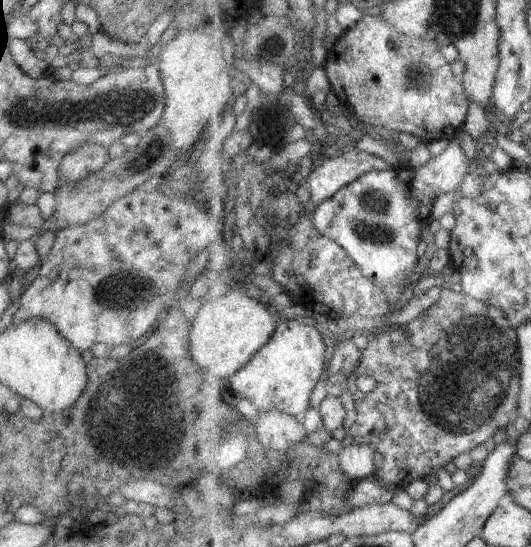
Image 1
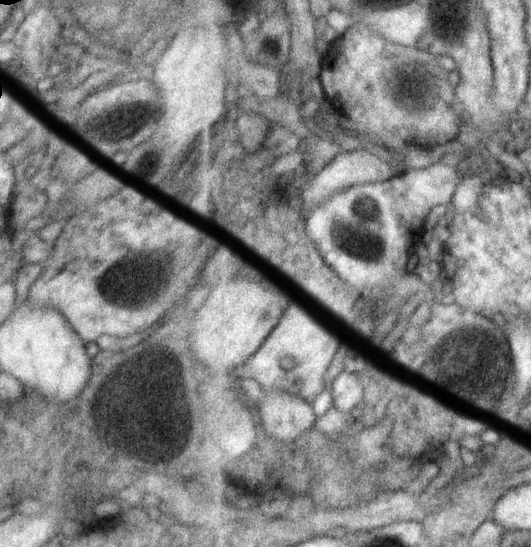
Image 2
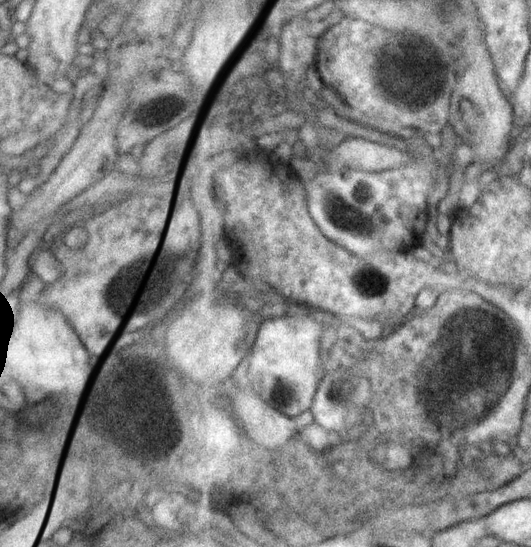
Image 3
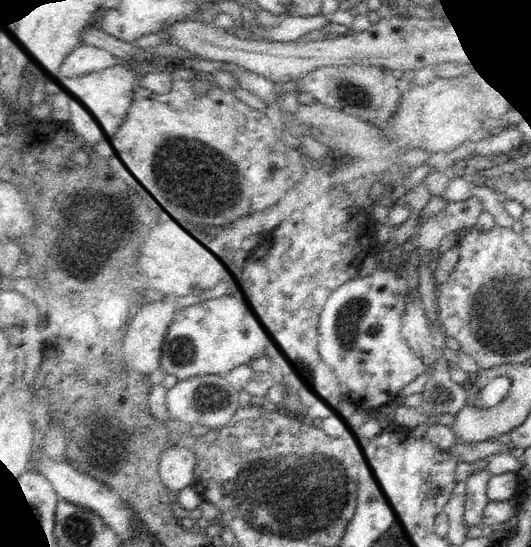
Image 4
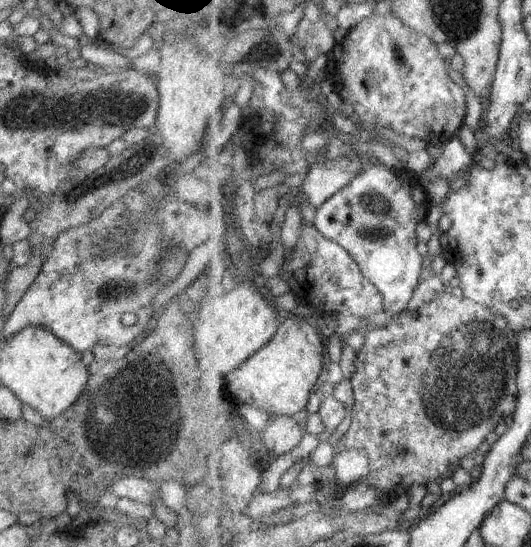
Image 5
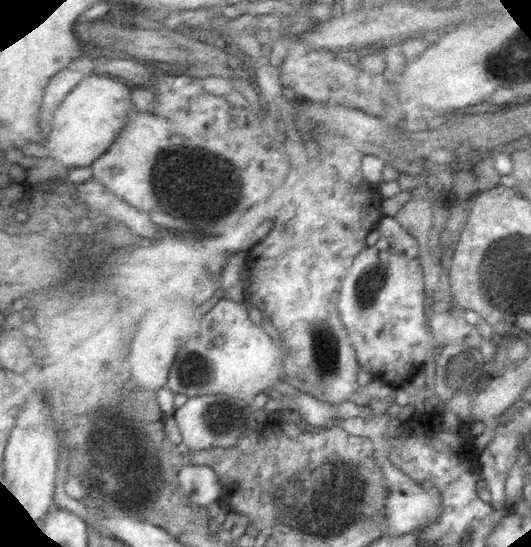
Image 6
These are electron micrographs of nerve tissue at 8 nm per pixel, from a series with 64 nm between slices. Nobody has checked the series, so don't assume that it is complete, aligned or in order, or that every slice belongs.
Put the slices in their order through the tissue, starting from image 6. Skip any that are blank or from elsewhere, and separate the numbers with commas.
6, 4, 3, 2, 1, 5

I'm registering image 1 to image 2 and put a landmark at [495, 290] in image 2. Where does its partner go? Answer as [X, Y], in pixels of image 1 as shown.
[502, 279]

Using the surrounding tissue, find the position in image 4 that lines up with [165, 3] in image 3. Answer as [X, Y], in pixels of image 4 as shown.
[451, 44]

